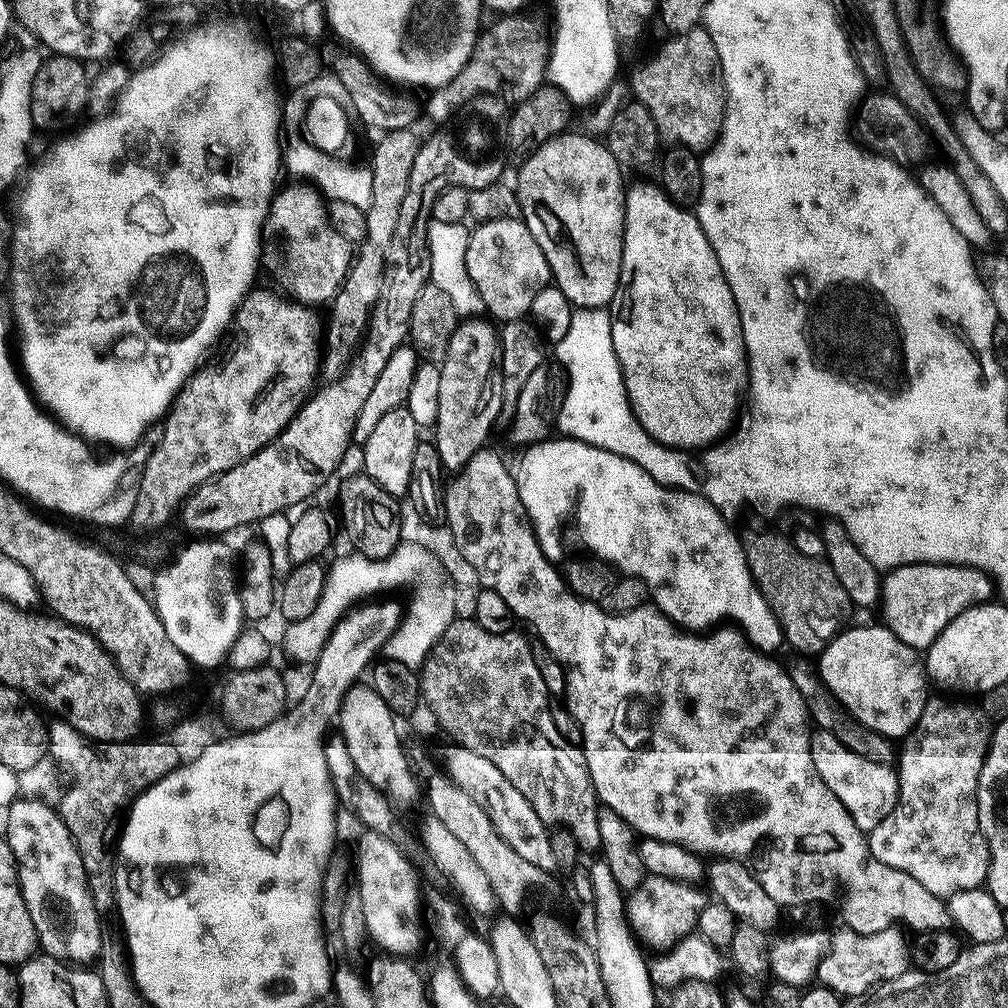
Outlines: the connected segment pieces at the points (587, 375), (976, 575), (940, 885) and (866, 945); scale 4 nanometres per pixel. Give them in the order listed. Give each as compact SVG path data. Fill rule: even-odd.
M572 368L572 372L566 376L568 383L568 393L564 396L564 405L560 408L560 413L555 413L554 424L561 428L565 437L573 440L580 440L584 444L592 444L595 448L601 448L607 452L618 454L622 458L632 460L642 470L646 470L659 482L667 487L677 490L692 490L696 485L696 472L692 469L692 464L688 461L687 451L669 447L660 443L655 436L641 423L641 420L634 411L633 401L626 391L625 373L616 376L618 368Z
M907 564L893 568L883 577L880 588L885 625L904 644L918 652L926 650L948 625L952 610L957 612L973 604L987 603L993 597L991 583L993 581L987 573L964 565Z
M936 698L929 699L928 705L924 707L924 717L920 720L918 728L919 732L921 731L920 740L916 737L916 734L909 735L906 740L908 745L902 748L902 753L898 760L902 802L897 804L894 811L888 814L886 818L882 818L882 822L878 822L878 826L874 826L872 832L867 833L866 839L868 849L870 849L874 858L878 858L878 862L882 862L894 870L902 870L906 874L910 874L910 878L914 878L917 882L922 882L922 886L926 886L926 890L930 890L930 894L941 898L949 898L954 894L958 894L959 891L981 887L988 879L988 840L980 829L980 801L976 791L978 790L984 760L988 756L988 745L992 742L994 728L983 707L976 705L975 708L972 704L955 704L952 700L936 700Z
M897 927L887 928L874 934L858 934L851 930L831 933L828 953L817 966L815 979L823 987L841 997L863 997L865 993L884 983L885 980L898 980L910 968L910 940L904 937Z

